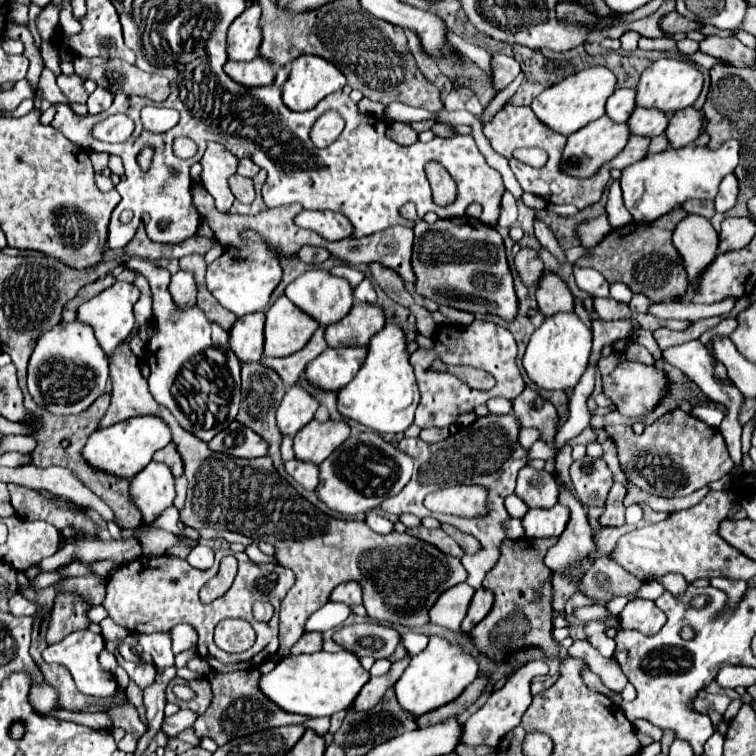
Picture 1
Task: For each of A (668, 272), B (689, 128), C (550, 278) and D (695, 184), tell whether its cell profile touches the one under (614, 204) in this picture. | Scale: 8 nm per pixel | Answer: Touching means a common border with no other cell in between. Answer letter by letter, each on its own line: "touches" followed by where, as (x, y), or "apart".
A: touches (623, 226)
B: apart
C: apart
D: touches (624, 203)

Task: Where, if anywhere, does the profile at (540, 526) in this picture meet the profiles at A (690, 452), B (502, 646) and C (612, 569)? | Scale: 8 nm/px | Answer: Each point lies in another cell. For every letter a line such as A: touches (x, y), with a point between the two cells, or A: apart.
A: apart
B: touches (541, 537)
C: apart

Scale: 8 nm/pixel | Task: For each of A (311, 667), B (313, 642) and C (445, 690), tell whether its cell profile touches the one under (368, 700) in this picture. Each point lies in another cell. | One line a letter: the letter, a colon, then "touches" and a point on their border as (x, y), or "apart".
A: touches (358, 692)
B: apart
C: touches (402, 672)

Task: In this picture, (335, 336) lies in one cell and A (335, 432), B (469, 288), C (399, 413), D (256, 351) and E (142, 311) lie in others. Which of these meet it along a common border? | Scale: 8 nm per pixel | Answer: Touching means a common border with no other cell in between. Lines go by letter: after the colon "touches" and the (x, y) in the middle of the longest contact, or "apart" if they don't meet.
A: apart
B: apart
C: touches (376, 333)
D: apart
E: apart

